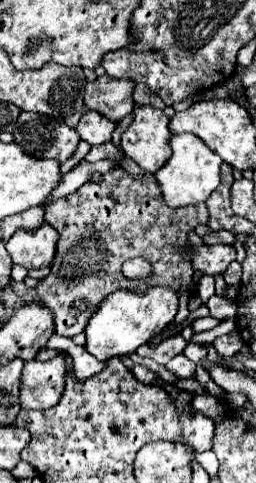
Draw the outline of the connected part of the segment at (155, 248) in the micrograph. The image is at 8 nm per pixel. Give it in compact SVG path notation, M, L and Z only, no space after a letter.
M110 169L98 183L86 181L76 193L52 201L44 211L44 221L56 227L60 239L50 275L40 279L34 289L42 305L52 311L58 335L74 337L82 333L88 317L106 295L120 289L142 291L142 285L122 275L122 263L132 257L152 261L160 273L162 287L174 291L188 289L190 295L196 291L188 235L208 221L206 205L170 209L160 199L152 173L132 177L124 169Z

